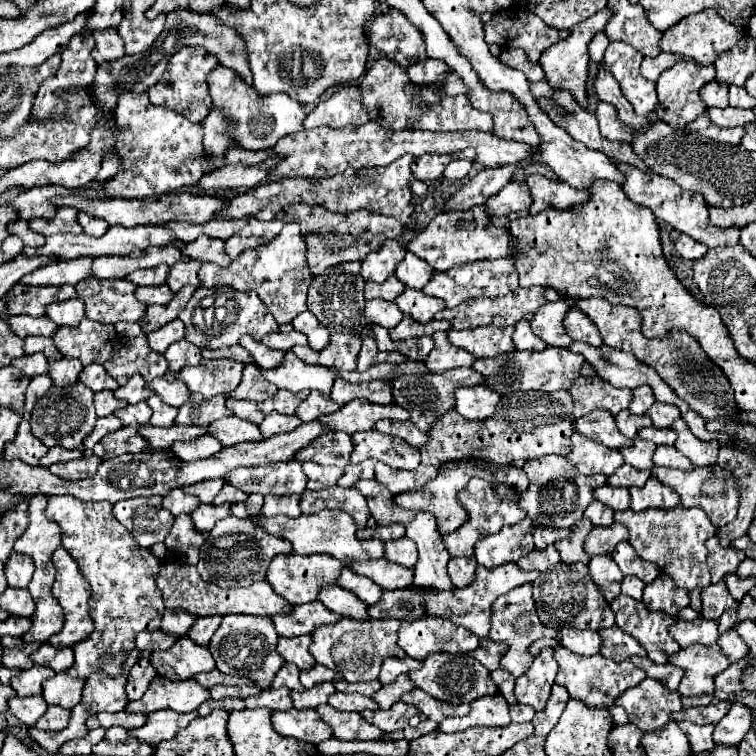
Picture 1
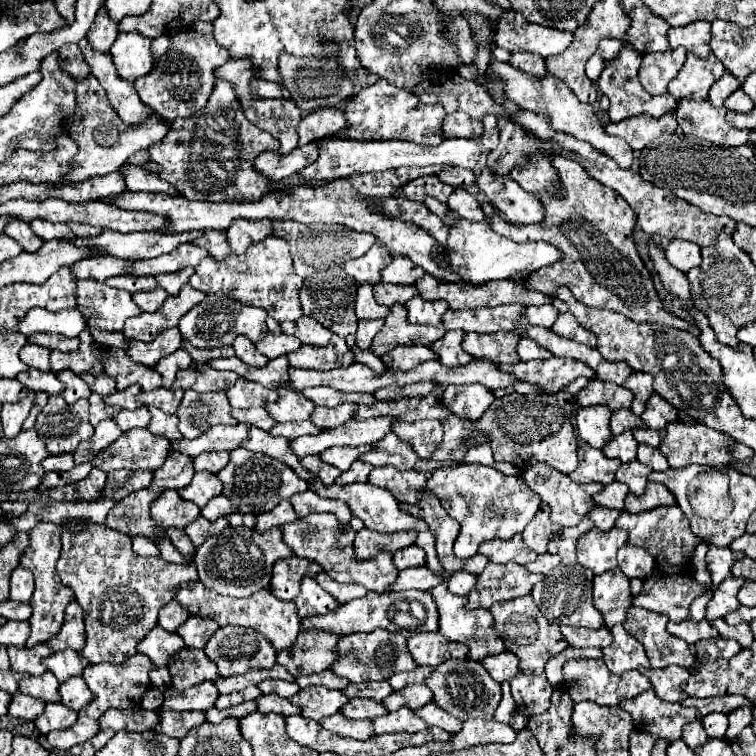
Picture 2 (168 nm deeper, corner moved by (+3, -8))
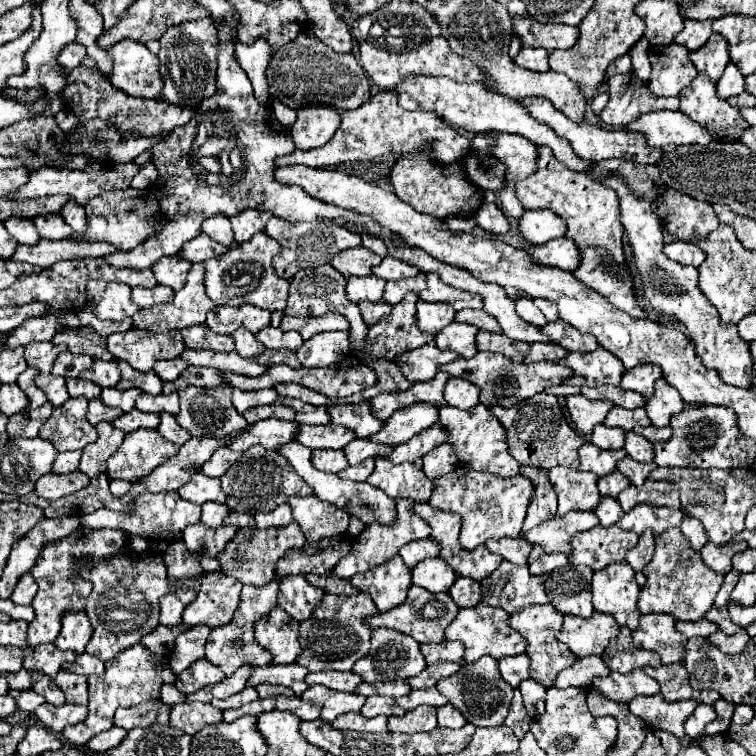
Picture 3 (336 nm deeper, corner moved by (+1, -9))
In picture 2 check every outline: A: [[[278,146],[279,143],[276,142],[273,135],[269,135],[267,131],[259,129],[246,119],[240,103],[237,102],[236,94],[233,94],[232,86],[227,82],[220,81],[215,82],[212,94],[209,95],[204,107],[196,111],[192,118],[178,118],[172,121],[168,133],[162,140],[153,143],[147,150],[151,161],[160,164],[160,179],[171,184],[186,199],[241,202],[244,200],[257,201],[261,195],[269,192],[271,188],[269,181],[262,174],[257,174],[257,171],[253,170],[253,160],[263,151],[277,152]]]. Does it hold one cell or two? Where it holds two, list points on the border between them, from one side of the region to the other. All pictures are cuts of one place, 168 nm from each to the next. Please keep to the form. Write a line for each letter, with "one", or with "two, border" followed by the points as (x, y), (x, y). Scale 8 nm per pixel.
A: one

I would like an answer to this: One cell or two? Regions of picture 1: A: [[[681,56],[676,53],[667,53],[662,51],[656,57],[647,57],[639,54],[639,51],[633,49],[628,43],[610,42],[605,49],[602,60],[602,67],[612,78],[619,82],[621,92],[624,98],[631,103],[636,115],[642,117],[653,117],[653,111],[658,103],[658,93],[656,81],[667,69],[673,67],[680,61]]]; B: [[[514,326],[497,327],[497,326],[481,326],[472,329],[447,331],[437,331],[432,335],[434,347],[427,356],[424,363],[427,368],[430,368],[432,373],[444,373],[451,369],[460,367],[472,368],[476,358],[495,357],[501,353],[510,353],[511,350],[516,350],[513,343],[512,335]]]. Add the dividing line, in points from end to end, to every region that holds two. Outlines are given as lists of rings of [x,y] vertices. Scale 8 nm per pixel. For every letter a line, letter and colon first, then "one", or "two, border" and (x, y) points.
A: two, border (644, 56), (640, 62), (639, 71), (648, 80), (655, 82)
B: two, border (448, 332), (447, 337), (454, 344), (468, 350), (475, 358)

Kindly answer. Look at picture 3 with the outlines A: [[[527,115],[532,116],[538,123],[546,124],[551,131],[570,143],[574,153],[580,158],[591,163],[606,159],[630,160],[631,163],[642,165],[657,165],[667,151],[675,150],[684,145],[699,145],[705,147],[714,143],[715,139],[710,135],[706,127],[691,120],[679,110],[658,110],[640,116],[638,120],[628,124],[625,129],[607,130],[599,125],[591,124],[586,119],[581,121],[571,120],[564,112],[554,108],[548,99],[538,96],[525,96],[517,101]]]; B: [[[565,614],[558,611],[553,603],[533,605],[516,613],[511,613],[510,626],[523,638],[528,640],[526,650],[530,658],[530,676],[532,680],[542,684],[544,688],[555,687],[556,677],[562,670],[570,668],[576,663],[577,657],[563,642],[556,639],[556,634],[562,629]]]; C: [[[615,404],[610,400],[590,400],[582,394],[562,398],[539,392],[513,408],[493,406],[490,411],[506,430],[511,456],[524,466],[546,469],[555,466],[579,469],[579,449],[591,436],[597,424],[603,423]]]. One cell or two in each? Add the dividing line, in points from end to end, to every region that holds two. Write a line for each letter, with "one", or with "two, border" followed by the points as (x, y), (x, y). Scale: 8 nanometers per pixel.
A: two, border (625, 129), (639, 131), (650, 144), (661, 147), (666, 151)
B: one
C: two, border (563, 399), (563, 406), (568, 419), (587, 438)

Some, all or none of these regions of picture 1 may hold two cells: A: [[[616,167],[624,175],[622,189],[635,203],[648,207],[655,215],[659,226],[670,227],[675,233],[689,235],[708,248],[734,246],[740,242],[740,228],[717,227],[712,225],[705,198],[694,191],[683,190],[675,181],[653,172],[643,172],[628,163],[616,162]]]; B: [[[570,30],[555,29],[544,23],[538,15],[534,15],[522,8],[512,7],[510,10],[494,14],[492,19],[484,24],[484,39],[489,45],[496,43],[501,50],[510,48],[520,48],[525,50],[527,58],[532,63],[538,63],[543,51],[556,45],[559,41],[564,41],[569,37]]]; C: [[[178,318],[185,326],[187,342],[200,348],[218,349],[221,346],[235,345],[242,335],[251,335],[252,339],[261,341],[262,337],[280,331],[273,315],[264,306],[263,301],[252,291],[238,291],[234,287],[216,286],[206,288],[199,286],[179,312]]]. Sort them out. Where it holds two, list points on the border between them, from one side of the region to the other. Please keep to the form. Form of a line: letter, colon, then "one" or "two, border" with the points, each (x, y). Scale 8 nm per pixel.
A: one
B: one
C: one

